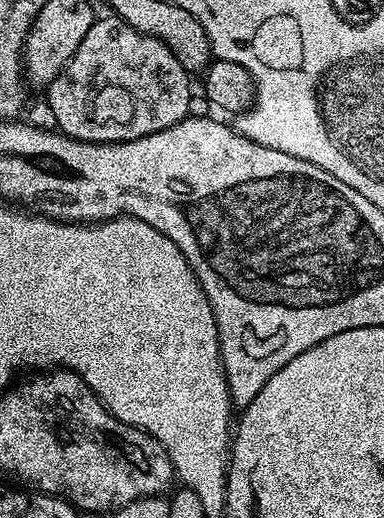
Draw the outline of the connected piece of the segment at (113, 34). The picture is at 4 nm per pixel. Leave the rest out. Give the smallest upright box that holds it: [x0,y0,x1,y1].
[44,17,191,143]

